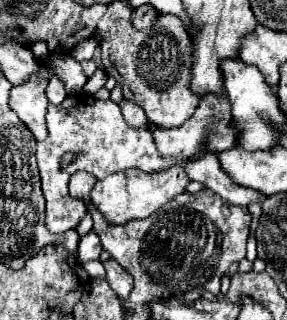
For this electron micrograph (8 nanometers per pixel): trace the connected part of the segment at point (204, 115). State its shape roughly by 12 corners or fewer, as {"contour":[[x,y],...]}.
{"contour":[[206,95],[184,125],[152,127],[160,155],[186,161],[232,149],[228,97]]}

